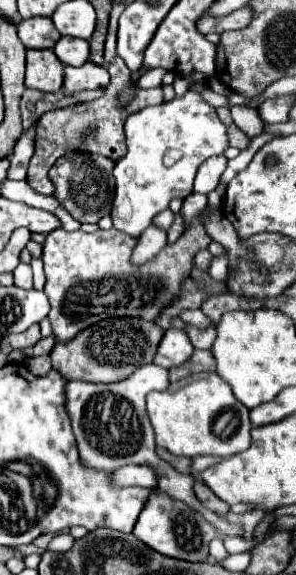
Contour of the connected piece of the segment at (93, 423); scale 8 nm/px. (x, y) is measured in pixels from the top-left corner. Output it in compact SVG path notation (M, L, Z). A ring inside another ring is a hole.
M150 363L144 367L138 367L136 373L126 377L118 383L86 383L86 381L70 381L66 389L68 399L68 415L72 419L72 429L76 435L80 459L84 465L90 465L92 469L118 469L124 465L154 465L160 469L160 491L176 501L186 503L192 511L200 513L216 531L220 537L242 537L244 529L238 523L226 521L222 515L212 513L206 509L194 495L192 475L182 475L170 465L166 465L156 455L156 443L154 443L154 431L146 413L146 395L150 391L162 391L170 385L168 371Z

